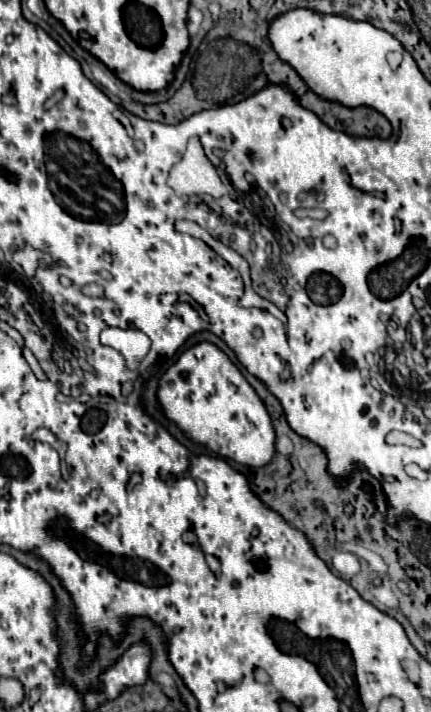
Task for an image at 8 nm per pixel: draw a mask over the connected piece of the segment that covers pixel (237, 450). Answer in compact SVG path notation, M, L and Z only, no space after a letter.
M199 342L187 348L177 362L165 370L159 378L157 402L163 414L175 422L189 440L223 458L261 468L269 464L275 454L275 430L265 404L229 356L211 342Z

